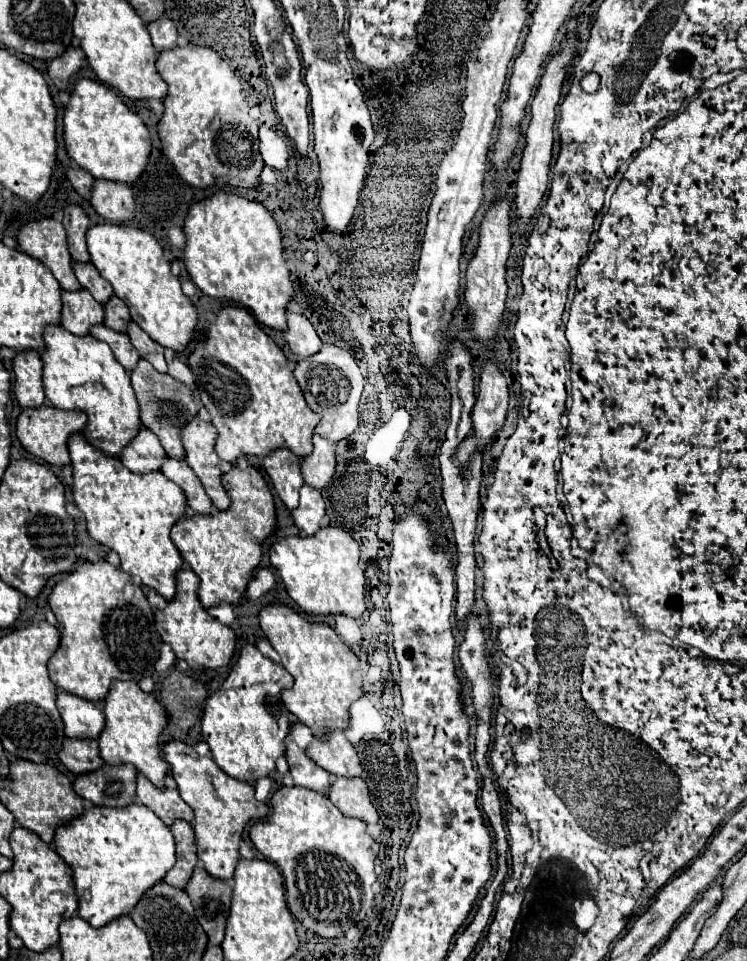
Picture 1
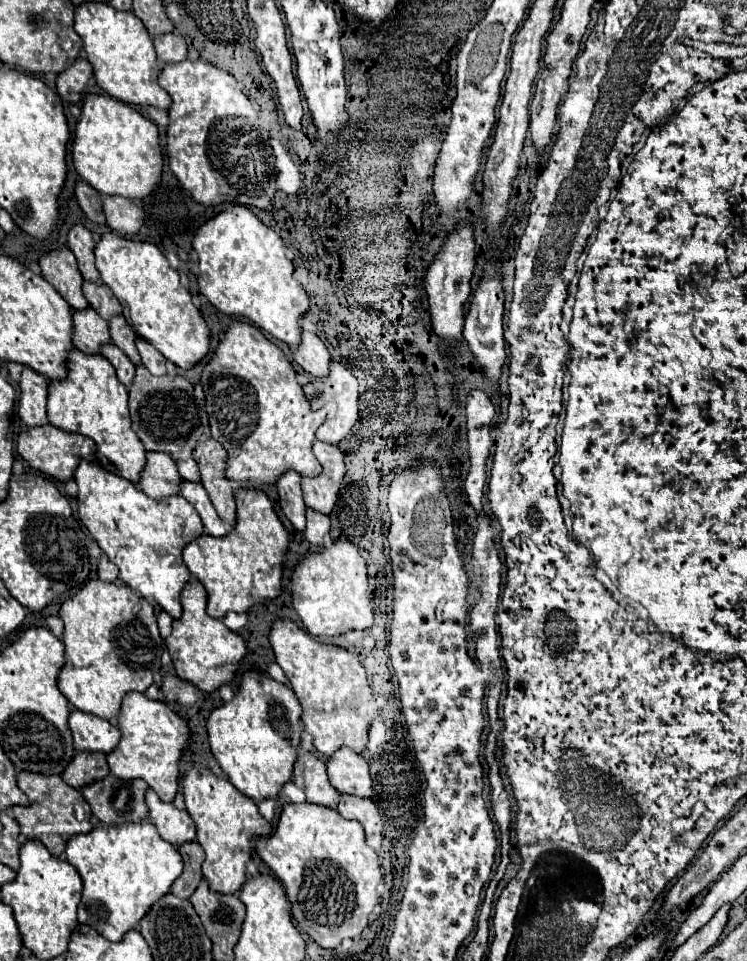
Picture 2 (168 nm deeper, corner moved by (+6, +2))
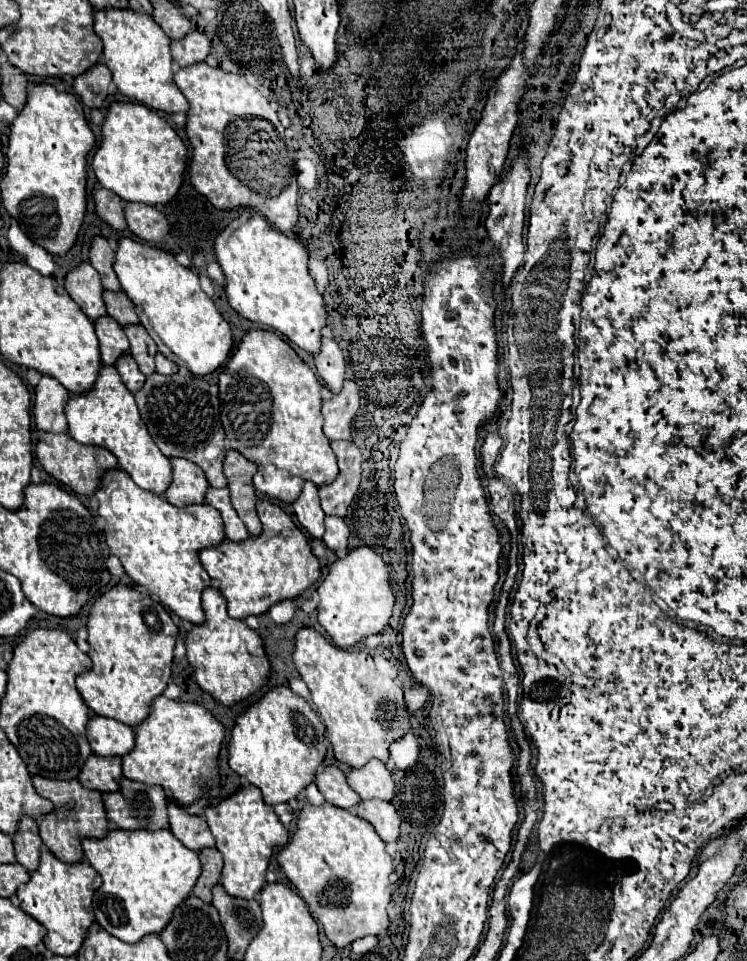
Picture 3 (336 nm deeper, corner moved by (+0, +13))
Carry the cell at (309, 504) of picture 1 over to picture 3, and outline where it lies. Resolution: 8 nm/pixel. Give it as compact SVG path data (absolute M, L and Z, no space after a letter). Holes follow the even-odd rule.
M325 516L323 542L327 544L327 548L331 548L331 550L347 548L347 536L349 536L349 528L343 522L343 518L339 518L339 516Z

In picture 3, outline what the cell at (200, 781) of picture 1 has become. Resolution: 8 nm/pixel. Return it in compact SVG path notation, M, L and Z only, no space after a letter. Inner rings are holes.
M247 786L239 788L221 802L207 806L205 820L209 824L211 834L215 836L217 850L223 854L223 888L237 898L255 898L265 884L265 870L273 850L289 842L289 832L277 818L273 806L265 804L261 792L255 786Z

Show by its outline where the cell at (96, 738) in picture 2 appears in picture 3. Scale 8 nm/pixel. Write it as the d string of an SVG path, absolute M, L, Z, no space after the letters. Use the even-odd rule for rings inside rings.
M93 714L87 724L87 740L99 756L123 756L133 750L135 736L131 726L123 726L113 718Z

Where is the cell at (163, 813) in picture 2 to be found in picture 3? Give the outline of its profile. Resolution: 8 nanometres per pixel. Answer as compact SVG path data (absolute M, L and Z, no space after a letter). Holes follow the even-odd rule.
M175 802L167 804L171 832L191 850L201 850L207 846L215 846L215 838L201 816L191 816L187 810Z

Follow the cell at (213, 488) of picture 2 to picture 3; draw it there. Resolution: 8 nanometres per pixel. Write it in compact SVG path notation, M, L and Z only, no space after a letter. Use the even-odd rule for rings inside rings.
M225 450L223 460L223 474L227 478L227 488L231 492L231 504L237 510L239 518L247 526L249 534L257 536L261 532L261 522L255 512L255 488L253 488L253 474L255 466L237 450Z

